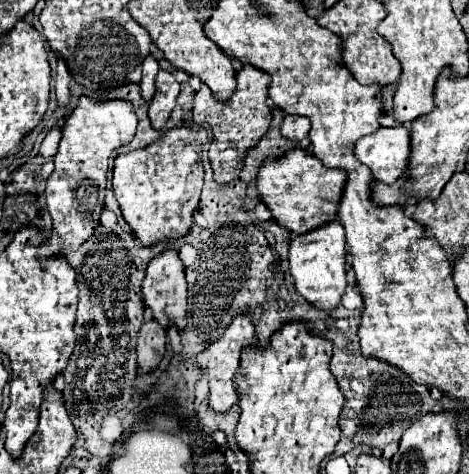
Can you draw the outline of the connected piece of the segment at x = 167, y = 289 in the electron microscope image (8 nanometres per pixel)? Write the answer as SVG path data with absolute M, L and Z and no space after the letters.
M165 251L149 263L141 293L145 307L153 311L153 319L161 323L161 327L177 327L179 331L187 327L187 281L183 263L175 251Z

